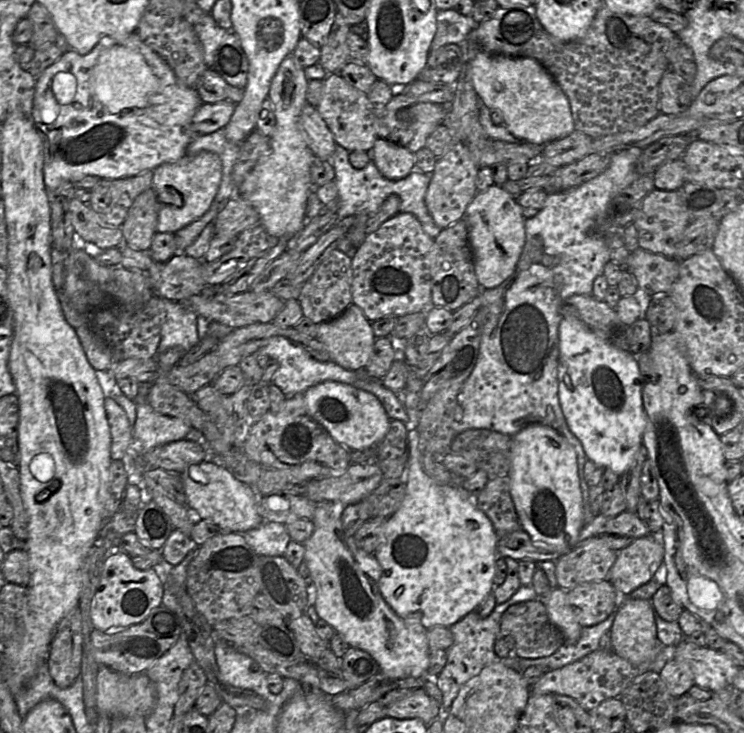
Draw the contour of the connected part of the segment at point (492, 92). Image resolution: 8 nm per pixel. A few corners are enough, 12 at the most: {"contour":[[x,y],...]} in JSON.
{"contour":[[479,51],[481,104],[521,142],[575,131],[570,103],[529,57]]}

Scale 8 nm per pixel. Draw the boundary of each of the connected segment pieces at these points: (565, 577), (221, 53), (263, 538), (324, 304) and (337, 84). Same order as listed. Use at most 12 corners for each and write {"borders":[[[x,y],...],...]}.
{"borders":[[[585,540],[556,561],[557,587],[606,579],[617,554]],[[235,33],[217,48],[212,69],[244,89],[249,62]],[[262,522],[242,536],[258,556],[284,556],[286,526]],[[335,248],[298,297],[314,324],[352,304],[352,258]],[[339,73],[324,78],[319,114],[336,144],[368,151],[376,116]]]}

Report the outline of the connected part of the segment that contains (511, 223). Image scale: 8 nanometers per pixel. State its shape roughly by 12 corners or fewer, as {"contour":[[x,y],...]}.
{"contour":[[501,185],[476,193],[464,219],[477,280],[515,272],[525,218]]}

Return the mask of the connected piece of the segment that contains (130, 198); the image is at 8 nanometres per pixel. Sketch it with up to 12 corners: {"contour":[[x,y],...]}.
{"contour":[[153,170],[100,179],[88,204],[120,227],[135,198],[152,187]]}

